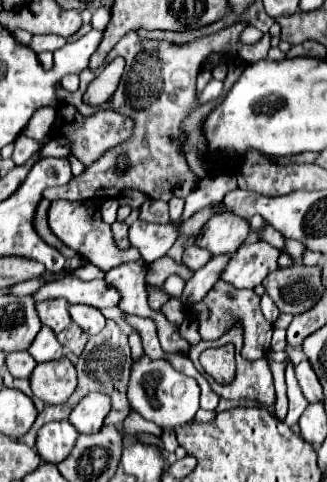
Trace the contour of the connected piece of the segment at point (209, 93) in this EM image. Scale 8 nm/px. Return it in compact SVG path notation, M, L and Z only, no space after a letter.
M211 78L211 80L209 80L209 84L205 86L205 90L197 94L197 106L195 106L195 108L203 106L203 104L207 104L207 102L217 100L217 98L221 96L221 92L223 92L223 82L219 82L219 80Z

